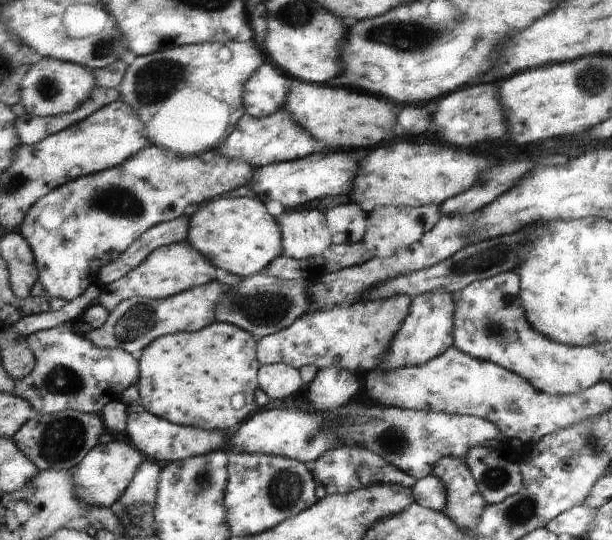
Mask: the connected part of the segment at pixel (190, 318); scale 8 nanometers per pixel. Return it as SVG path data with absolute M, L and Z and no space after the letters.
M215 280L161 300L144 296L129 297L109 312L106 323L100 329L92 329L86 336L100 349L123 349L138 359L143 349L160 336L176 332L195 332L214 322L216 305L220 305L220 297L224 297L226 289L228 285L222 285Z

